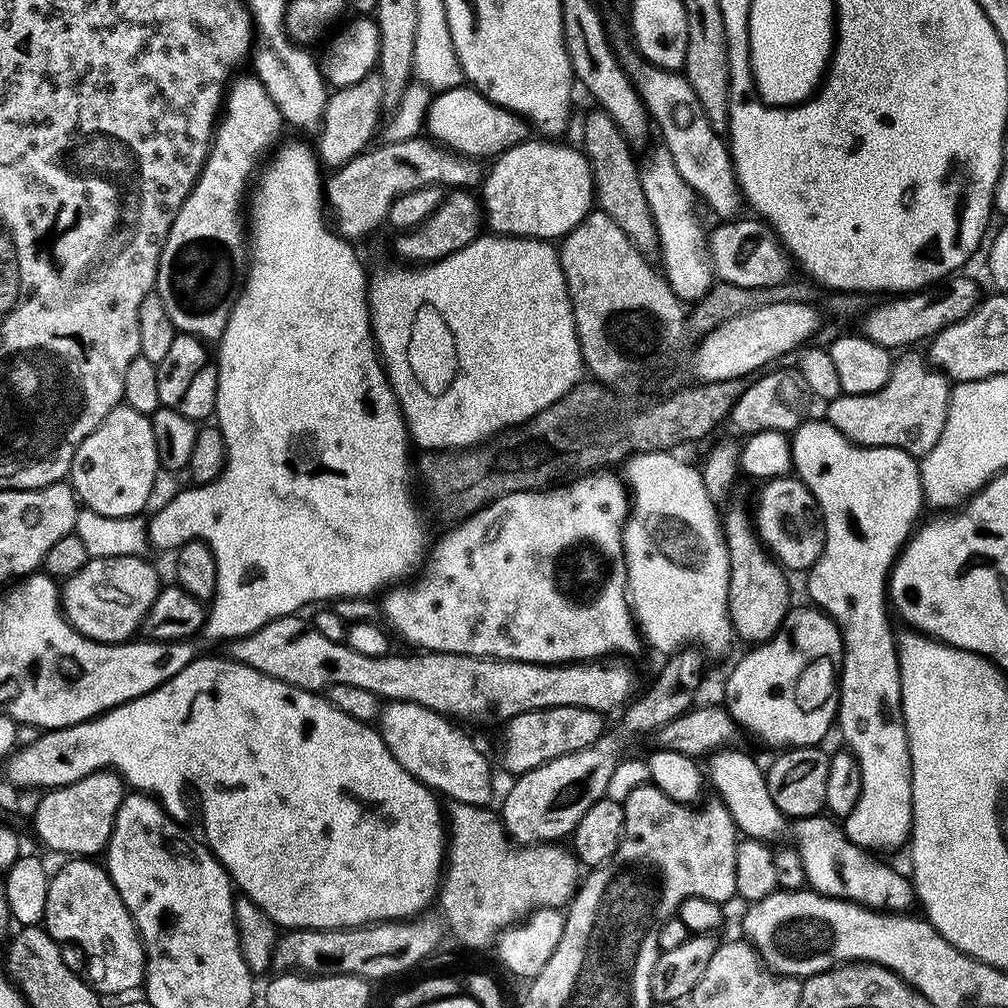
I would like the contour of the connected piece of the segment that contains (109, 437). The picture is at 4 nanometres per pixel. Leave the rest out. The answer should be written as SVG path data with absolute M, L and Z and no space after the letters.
M121 406L110 410L82 446L78 446L72 459L70 483L83 507L110 518L126 518L143 513L152 496L156 475L161 472L151 419L136 409Z

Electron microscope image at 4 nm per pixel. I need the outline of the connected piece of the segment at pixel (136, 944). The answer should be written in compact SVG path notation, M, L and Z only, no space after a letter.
M70 858L64 863L49 879L43 927L61 944L76 943L82 948L86 956L83 975L99 995L138 990L147 968L144 944L107 869L90 858Z

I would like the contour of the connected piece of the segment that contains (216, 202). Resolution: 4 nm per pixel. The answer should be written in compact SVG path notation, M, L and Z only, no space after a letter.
M252 74L249 76L239 75L233 79L229 85L229 89L225 95L225 102L222 106L222 117L217 121L215 134L213 136L211 149L208 152L207 160L203 164L200 171L198 182L191 188L190 194L187 195L186 201L179 207L178 214L175 215L174 222L167 234L167 240L163 244L162 254L159 255L159 268L156 275L156 291L163 300L163 305L166 308L166 314L170 317L170 322L174 323L176 330L183 335L197 336L206 342L219 341L222 333L225 332L226 322L229 321L229 314L232 313L232 308L236 304L236 299L239 296L240 289L243 287L244 278L247 275L247 261L248 261L248 242L246 239L246 226L242 215L242 208L240 212L240 202L246 196L248 185L246 182L253 177L257 171L260 161L259 158L263 156L264 152L271 151L271 148L281 139L279 138L282 128L286 126L286 121L283 119L274 100L270 98L266 88L259 81L259 79Z

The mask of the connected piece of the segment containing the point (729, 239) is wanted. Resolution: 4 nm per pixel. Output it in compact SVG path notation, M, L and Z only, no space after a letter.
M759 218L717 223L717 228L707 233L707 255L715 279L740 287L772 287L789 279L790 257L776 237L775 231Z

